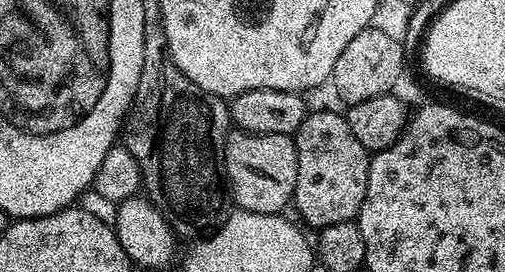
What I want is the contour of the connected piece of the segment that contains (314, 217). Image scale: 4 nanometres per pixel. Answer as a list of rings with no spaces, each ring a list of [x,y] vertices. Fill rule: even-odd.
[[[321,109],[318,113],[310,112],[295,134],[297,143],[297,178],[293,192],[292,208],[313,228],[320,231],[335,223],[343,223],[356,218],[361,211],[361,204],[367,195],[367,179],[369,178],[369,150],[351,135],[351,127],[345,122],[340,112],[332,113],[329,109]]]

